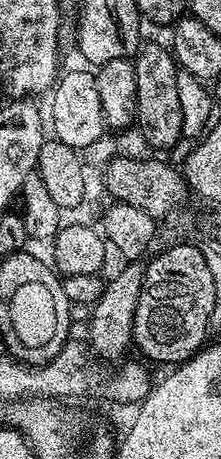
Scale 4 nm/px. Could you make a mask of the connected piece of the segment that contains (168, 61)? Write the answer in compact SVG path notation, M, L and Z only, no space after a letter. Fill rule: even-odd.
M152 42L141 45L134 58L136 68L135 125L145 134L152 148L172 146L183 135L182 106L178 96L178 65L167 45Z

